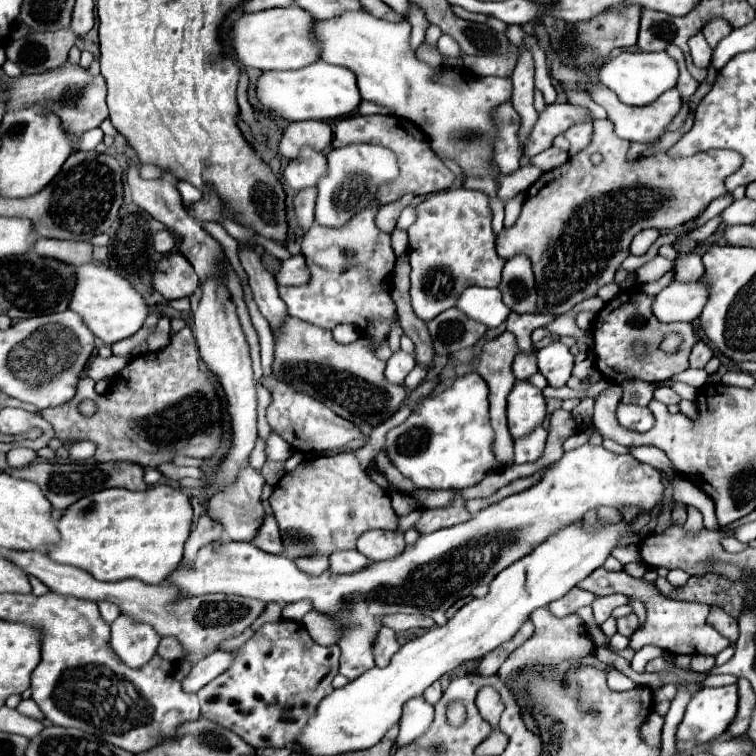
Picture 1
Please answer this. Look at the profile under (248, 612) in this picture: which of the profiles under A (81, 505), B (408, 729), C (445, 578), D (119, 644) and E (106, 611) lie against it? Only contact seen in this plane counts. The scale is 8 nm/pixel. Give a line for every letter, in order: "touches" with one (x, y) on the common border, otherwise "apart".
A: touches (98, 578)
B: apart
C: touches (212, 593)
D: touches (142, 622)
E: touches (111, 602)

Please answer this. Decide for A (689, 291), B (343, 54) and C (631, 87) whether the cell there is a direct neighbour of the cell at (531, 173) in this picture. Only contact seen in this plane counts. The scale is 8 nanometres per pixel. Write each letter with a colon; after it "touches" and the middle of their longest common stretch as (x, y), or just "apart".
A: apart
B: touches (495, 189)
C: apart

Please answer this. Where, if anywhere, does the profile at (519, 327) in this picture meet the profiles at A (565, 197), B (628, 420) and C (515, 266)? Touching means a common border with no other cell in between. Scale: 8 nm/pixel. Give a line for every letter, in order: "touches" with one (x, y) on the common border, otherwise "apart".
A: touches (546, 313)
B: apart
C: touches (522, 313)

